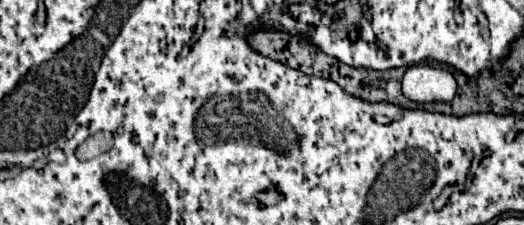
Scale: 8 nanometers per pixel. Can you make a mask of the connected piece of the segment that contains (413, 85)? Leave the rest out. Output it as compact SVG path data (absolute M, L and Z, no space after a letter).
M414 65L404 73L402 93L414 103L448 103L454 99L456 81L444 69Z

